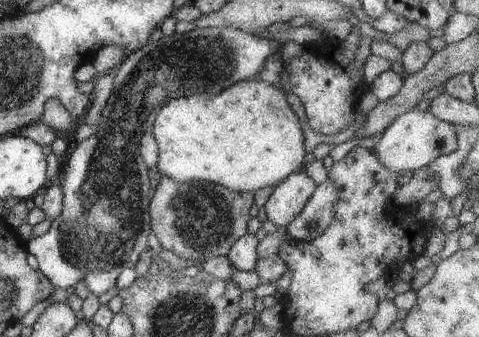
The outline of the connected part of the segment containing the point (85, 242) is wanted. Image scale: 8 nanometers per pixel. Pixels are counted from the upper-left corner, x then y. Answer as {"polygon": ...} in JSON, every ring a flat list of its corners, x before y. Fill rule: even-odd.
{"polygon":[[216,27,197,28,188,31,188,33,175,32,171,35,164,35,164,37,158,41,151,40,145,47,142,47,142,49,127,55,125,61,117,68,116,77,114,77,114,89,112,89,112,93,110,97,108,97,108,103,106,103,106,107,104,107,102,111,96,133,90,135,86,141,82,141,82,143,76,145,76,149,70,153,70,157,68,157,68,161,66,161,66,167,64,167,64,171,62,171,64,177,62,177,62,181,60,181,60,187,62,187,62,194,64,195,64,203,60,215,52,221,52,226,44,235,35,237,34,239,32,238,27,242,27,251,38,260,38,271,48,279,48,282,55,290,60,290,60,288,62,288,62,290,66,289,70,292,76,288,78,283,84,283,86,289,88,289,92,295,104,295,104,293,110,291,110,289,117,285,117,278,124,269,134,268,136,266,138,259,140,259,140,255,142,255,142,251,148,248,148,236,153,233,150,224,149,204,152,197,154,197,154,191,152,191,150,185,148,185,148,171,146,171,148,167,138,151,138,141,140,141,142,133,151,132,151,127,160,109,162,109,170,99,202,94,203,92,220,93,221,90,224,91,224,89,232,87,232,85,240,81,258,79,261,71,265,67,267,57,274,54,278,48,276,42,262,37,259,34,246,33,246,31,240,31,240,29,234,29,234,27]]}

